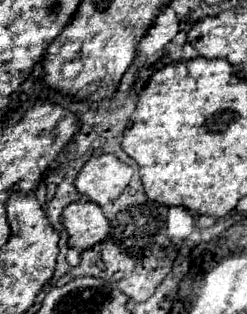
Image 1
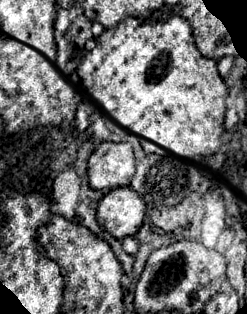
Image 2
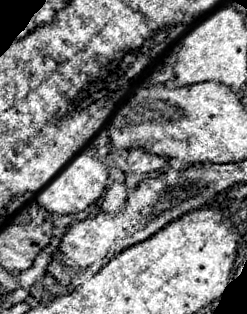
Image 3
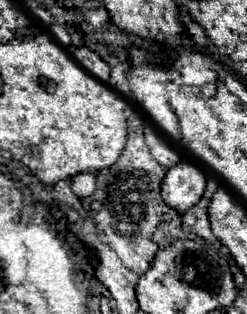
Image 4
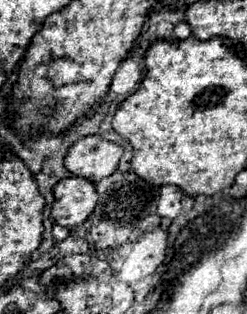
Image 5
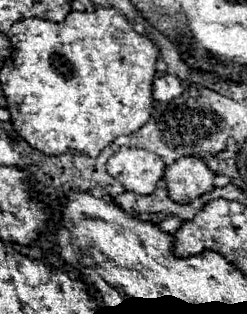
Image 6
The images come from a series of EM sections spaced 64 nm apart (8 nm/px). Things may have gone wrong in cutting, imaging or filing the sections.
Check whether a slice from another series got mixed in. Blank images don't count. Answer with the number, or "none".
3

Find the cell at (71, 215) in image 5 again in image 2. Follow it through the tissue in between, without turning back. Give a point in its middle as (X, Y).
(120, 209)

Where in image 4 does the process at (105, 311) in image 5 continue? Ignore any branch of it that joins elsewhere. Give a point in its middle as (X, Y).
(180, 285)

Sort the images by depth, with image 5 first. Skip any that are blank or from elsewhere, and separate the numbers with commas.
5, 2, 1, 6, 4

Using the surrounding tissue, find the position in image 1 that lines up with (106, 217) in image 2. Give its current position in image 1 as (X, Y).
(72, 216)

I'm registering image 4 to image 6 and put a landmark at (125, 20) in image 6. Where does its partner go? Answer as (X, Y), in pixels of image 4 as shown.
(10, 153)

